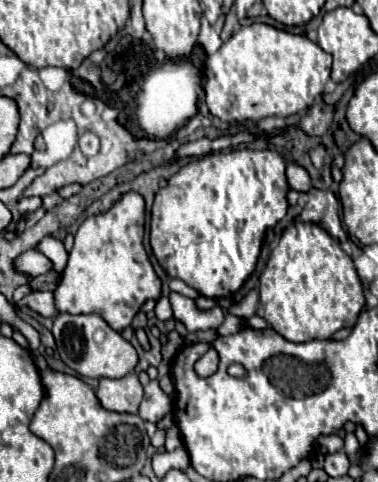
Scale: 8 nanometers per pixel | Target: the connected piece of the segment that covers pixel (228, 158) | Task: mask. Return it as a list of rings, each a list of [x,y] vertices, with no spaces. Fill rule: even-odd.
[[[235,149],[228,154],[216,152],[200,160],[186,164],[178,174],[174,174],[164,188],[158,190],[150,220],[150,246],[160,266],[170,274],[170,278],[180,278],[202,296],[224,298],[232,296],[246,278],[254,272],[262,240],[266,232],[286,216],[290,184],[286,178],[286,160],[275,149],[252,150]]]

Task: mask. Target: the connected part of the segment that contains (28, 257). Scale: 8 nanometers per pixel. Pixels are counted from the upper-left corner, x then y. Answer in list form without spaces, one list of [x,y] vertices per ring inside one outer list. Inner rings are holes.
[[[28,250],[28,252],[22,252],[20,256],[14,258],[14,270],[18,274],[26,274],[30,278],[36,278],[36,276],[52,270],[52,262],[44,254],[40,254],[38,250]]]

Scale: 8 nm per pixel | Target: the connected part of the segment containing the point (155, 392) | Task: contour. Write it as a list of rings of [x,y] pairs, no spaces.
[[[150,380],[148,386],[144,386],[144,400],[140,404],[138,416],[142,420],[158,424],[162,418],[166,418],[172,412],[172,400],[166,396],[156,380]]]

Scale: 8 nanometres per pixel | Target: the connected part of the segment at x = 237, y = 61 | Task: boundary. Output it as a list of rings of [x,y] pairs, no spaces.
[[[250,24],[242,26],[222,48],[207,57],[203,65],[204,92],[210,112],[225,122],[242,122],[242,120],[260,120],[264,116],[292,116],[300,110],[312,106],[312,102],[322,94],[324,82],[330,76],[332,56],[324,52],[318,44],[310,42],[306,36],[296,36],[268,24]]]

